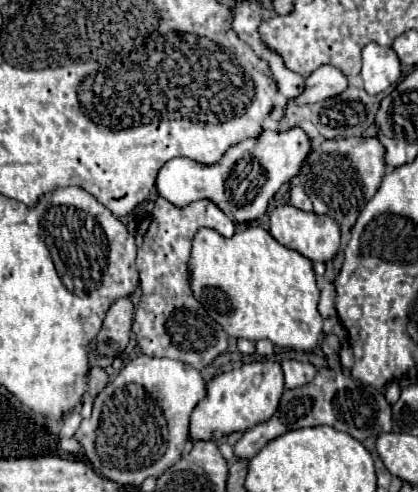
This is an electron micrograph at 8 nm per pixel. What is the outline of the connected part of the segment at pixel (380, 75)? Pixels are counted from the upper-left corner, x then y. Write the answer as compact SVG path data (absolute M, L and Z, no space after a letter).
M369 43L361 51L363 85L369 95L381 93L401 77L401 63L391 47Z

